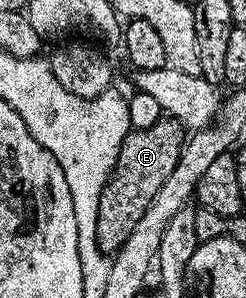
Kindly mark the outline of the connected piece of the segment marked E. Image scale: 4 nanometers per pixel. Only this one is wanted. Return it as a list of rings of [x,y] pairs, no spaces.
[[[162,118],[142,132],[130,131],[129,137],[119,150],[119,158],[113,167],[109,185],[103,190],[99,200],[99,222],[97,223],[97,241],[102,253],[114,254],[131,237],[131,232],[143,217],[152,199],[170,178],[172,170],[180,162],[181,151],[187,143],[187,129],[180,121]]]

